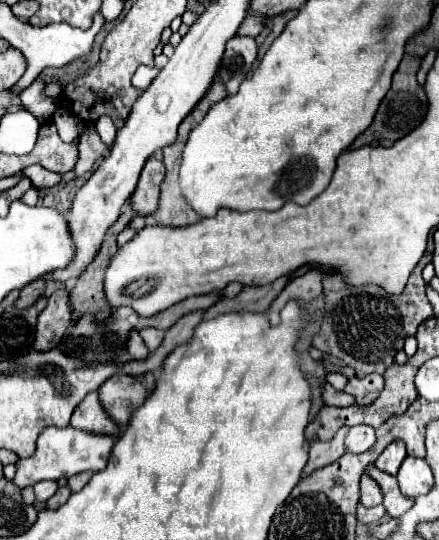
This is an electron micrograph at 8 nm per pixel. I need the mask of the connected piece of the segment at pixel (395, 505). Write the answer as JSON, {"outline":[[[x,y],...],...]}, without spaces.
{"outline":[[[375,465],[369,467],[367,473],[379,483],[379,487],[383,491],[383,505],[385,505],[385,509],[391,517],[399,517],[413,507],[413,499],[409,499],[401,493],[397,477],[393,477],[389,473],[383,473],[383,471],[377,471]]]}

